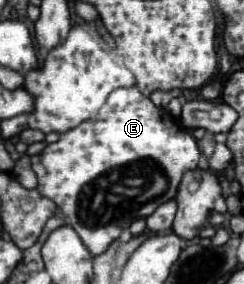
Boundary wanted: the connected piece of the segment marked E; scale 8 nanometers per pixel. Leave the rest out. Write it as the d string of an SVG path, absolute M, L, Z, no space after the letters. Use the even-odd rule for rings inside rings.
M136 86L116 88L108 102L74 130L68 130L60 136L58 142L48 144L42 154L32 156L32 168L38 176L38 192L64 212L68 226L76 230L84 246L96 256L102 254L124 228L134 220L150 216L160 204L174 200L178 192L178 182L186 170L196 170L200 160L200 150L194 136L184 130L172 114L152 104Z

